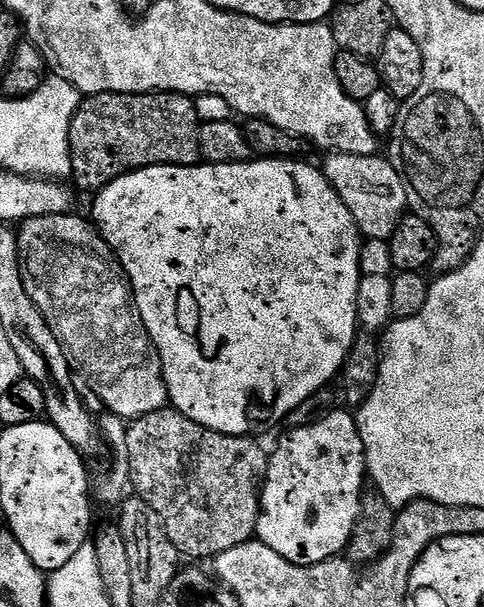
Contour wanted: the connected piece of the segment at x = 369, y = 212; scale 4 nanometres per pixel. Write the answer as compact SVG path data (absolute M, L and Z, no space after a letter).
M333 152L327 158L329 160L322 164L324 176L330 186L338 190L338 198L346 202L346 210L354 214L354 222L361 237L369 240L391 240L408 208L406 186L398 170L394 170L392 161L380 154L359 156L345 152Z

